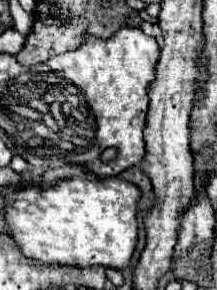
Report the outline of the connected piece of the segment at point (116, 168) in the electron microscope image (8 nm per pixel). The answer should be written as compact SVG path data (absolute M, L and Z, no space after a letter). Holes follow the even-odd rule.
M121 28L121 32L109 40L89 38L89 42L85 42L79 50L47 60L49 70L61 70L61 78L65 78L69 86L77 86L81 98L85 98L85 106L89 106L93 118L97 118L95 152L85 154L75 166L85 166L85 170L95 176L117 176L143 160L143 128L149 106L147 90L155 80L159 52L155 38L143 34L141 28ZM107 148L117 150L113 162L101 162L101 152Z

